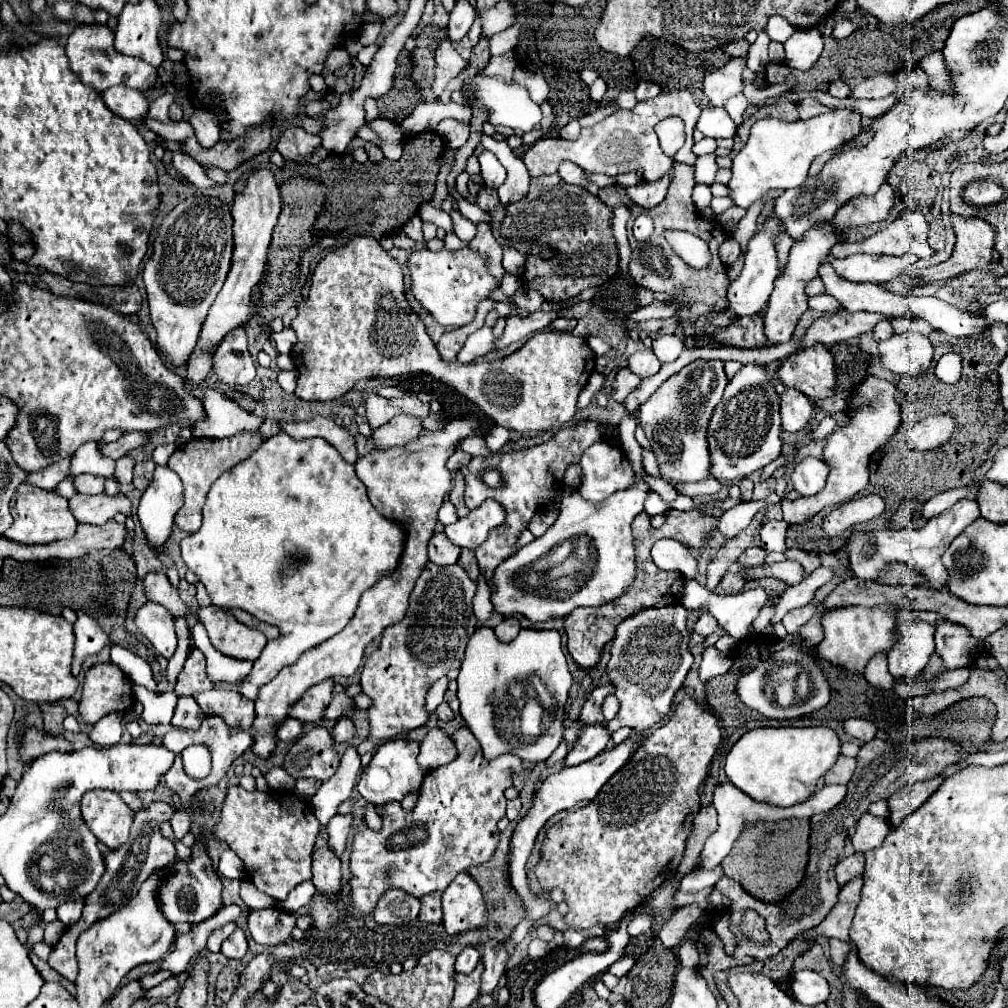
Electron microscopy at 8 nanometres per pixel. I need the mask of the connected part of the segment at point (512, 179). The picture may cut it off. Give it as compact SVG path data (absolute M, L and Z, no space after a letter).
M482 135L482 145L484 149L492 151L498 161L506 167L508 171L508 177L506 181L498 187L498 197L500 197L500 203L504 207L512 205L512 203L518 203L522 197L526 197L526 191L528 191L528 183L530 183L530 175L528 175L528 169L526 165L522 163L522 159L518 159L506 141L494 141L492 137L488 135Z

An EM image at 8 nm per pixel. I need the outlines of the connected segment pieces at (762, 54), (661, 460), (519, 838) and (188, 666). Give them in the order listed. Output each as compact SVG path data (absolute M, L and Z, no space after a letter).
M760 31L756 43L750 45L750 53L748 53L748 69L750 71L760 73L770 63L770 59L768 59L768 43L770 43L770 39L766 37L764 31Z
M696 359L680 373L666 379L646 403L638 409L638 421L652 443L664 479L670 481L702 481L710 477L710 455L706 445L706 425L714 407L720 403L728 379L724 363L718 359Z
M626 739L624 743L620 745L614 745L610 751L604 751L602 755L582 763L582 765L576 765L576 767L564 767L560 769L558 773L552 773L540 787L540 791L536 793L534 797L534 805L532 809L526 813L526 817L516 825L514 829L514 835L512 835L512 855L510 855L510 879L514 885L522 885L526 881L526 859L534 847L534 841L536 841L536 835L538 831L542 829L542 825L552 817L556 815L558 811L564 811L564 809L570 809L582 801L592 801L600 789L604 787L604 783L618 771L622 769L622 765L626 765L626 761L630 761L630 757L640 749L640 739Z
M192 649L177 679L174 691L178 697L192 696L196 691L212 687L204 667L206 667L204 655L198 649Z

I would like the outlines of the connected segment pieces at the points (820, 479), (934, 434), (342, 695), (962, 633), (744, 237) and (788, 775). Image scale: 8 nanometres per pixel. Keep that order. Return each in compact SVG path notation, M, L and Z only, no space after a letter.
M806 457L792 471L794 489L804 497L816 495L824 489L828 473L830 473L830 469L826 469L826 461L816 459L816 457Z
M932 415L906 431L906 437L914 449L924 451L946 443L950 433L954 433L954 419L950 415Z
M336 685L336 687L334 687L334 695L332 695L332 703L330 703L330 707L326 709L326 719L336 721L336 719L340 719L342 715L348 715L348 711L352 711L352 709L356 709L354 699L346 695L346 687Z
M944 619L944 621L938 621L934 627L936 627L934 653L944 661L944 671L968 667L976 659L976 655L982 653L980 649L984 649L982 641L972 637L966 625Z
M762 199L760 201L756 201L748 211L746 211L746 217L744 219L740 219L740 223L738 223L738 229L736 229L736 233L734 233L734 239L740 243L740 249L742 249L742 253L746 251L746 245L748 245L748 241L750 241L750 237L754 237L754 233L756 233L756 223L758 223L758 215L760 215L760 211L762 211Z
M780 727L752 729L744 733L726 755L724 771L732 785L760 803L790 807L810 799L820 777L840 755L840 739L828 727Z

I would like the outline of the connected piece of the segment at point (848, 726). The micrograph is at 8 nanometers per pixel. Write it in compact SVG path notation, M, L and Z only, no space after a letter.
M846 719L846 721L842 721L842 727L844 727L844 731L850 737L854 737L854 739L858 739L862 743L872 741L874 739L874 733L876 733L874 723L872 721L866 721L866 719Z

